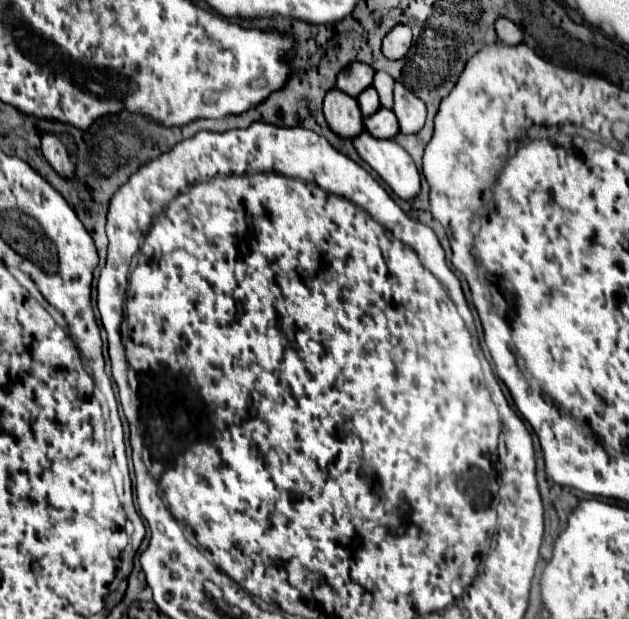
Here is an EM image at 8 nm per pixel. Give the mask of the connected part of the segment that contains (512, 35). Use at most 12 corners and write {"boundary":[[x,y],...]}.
{"boundary":[[505,17],[497,19],[497,37],[507,45],[523,41],[523,31]]}

